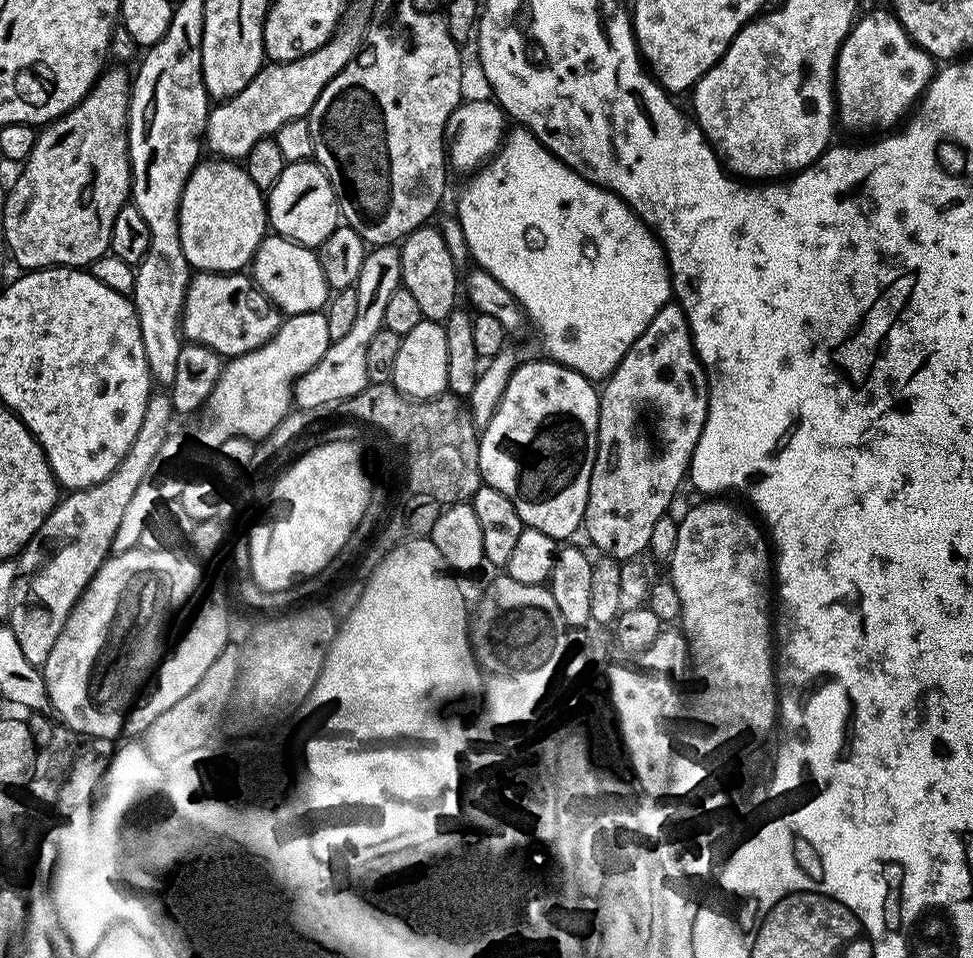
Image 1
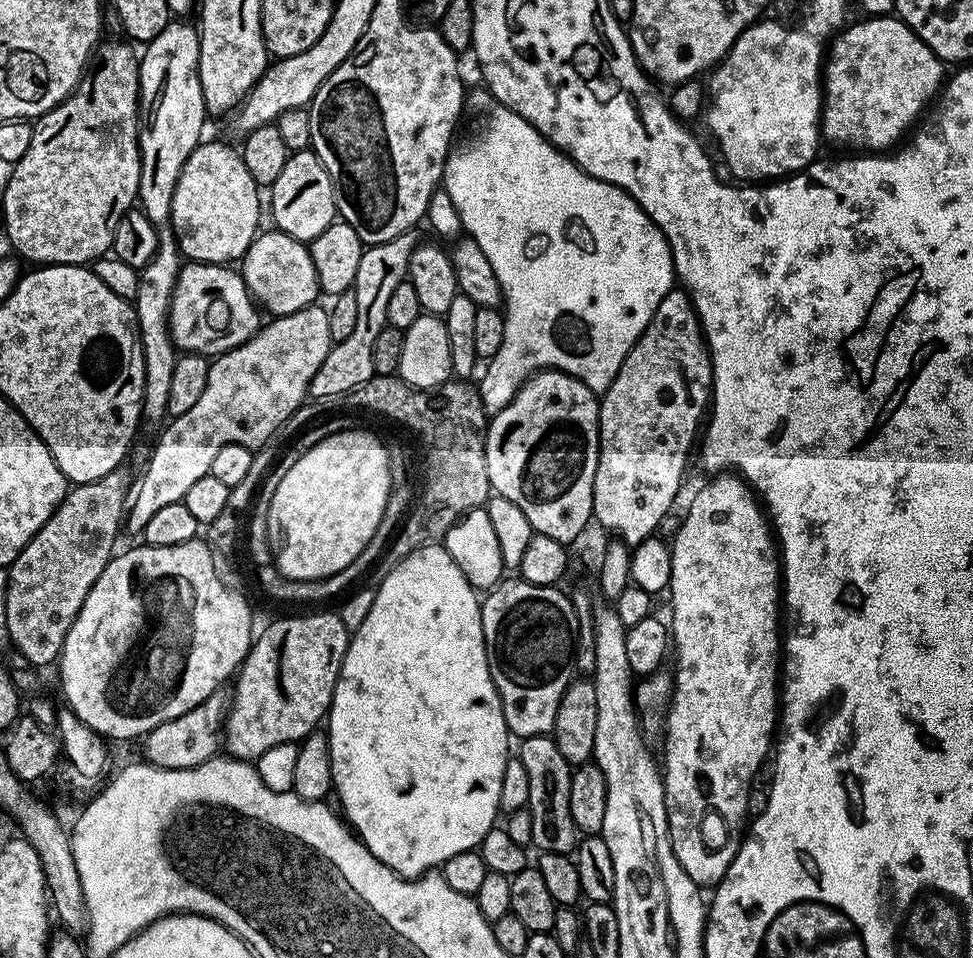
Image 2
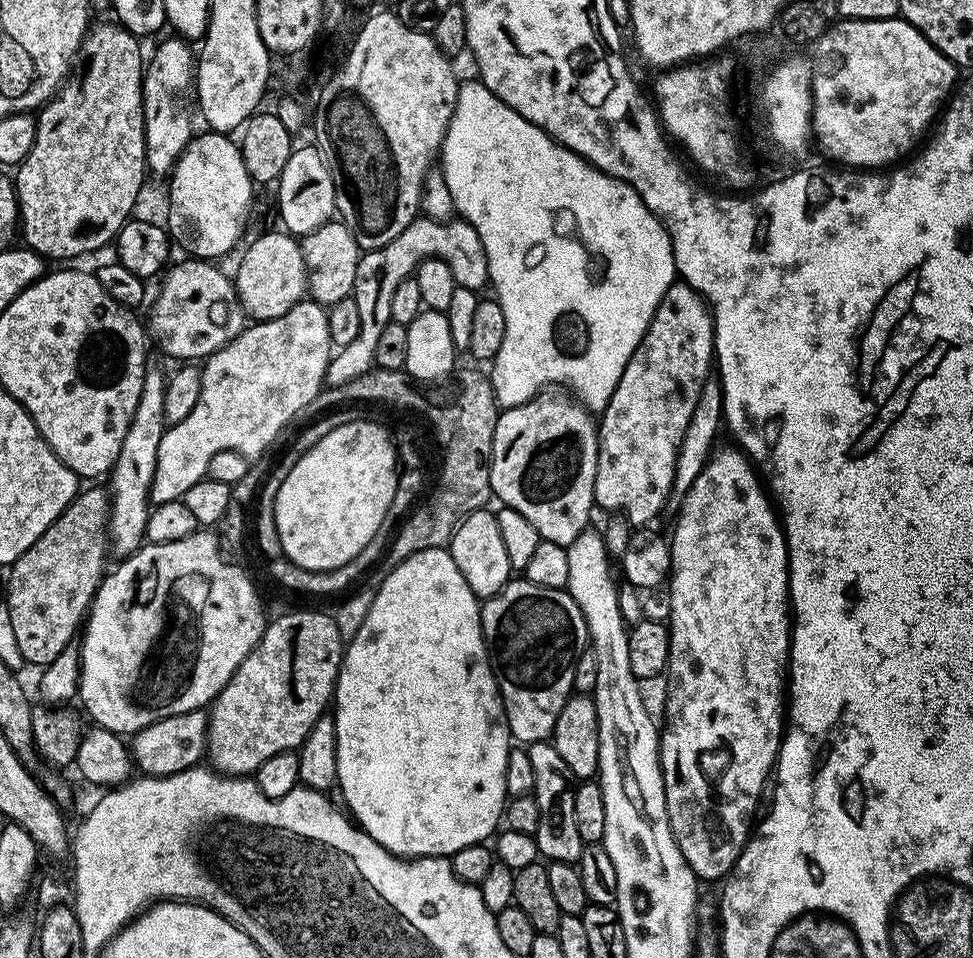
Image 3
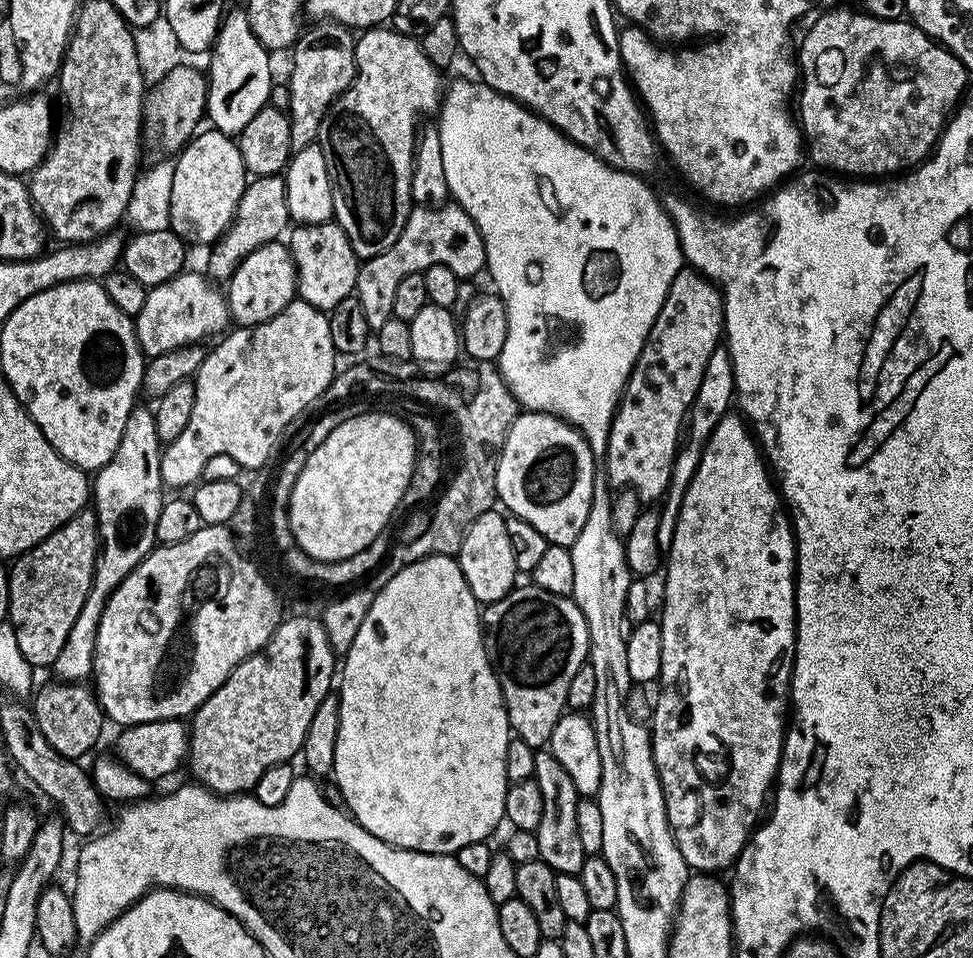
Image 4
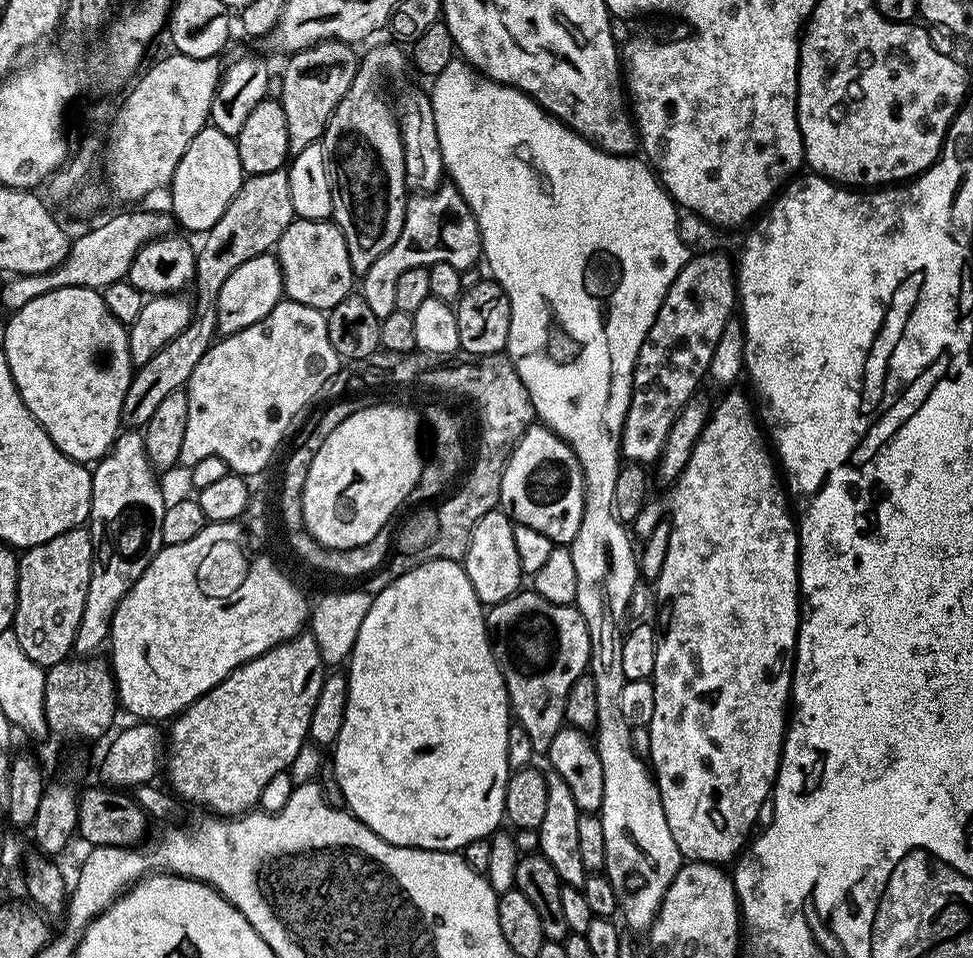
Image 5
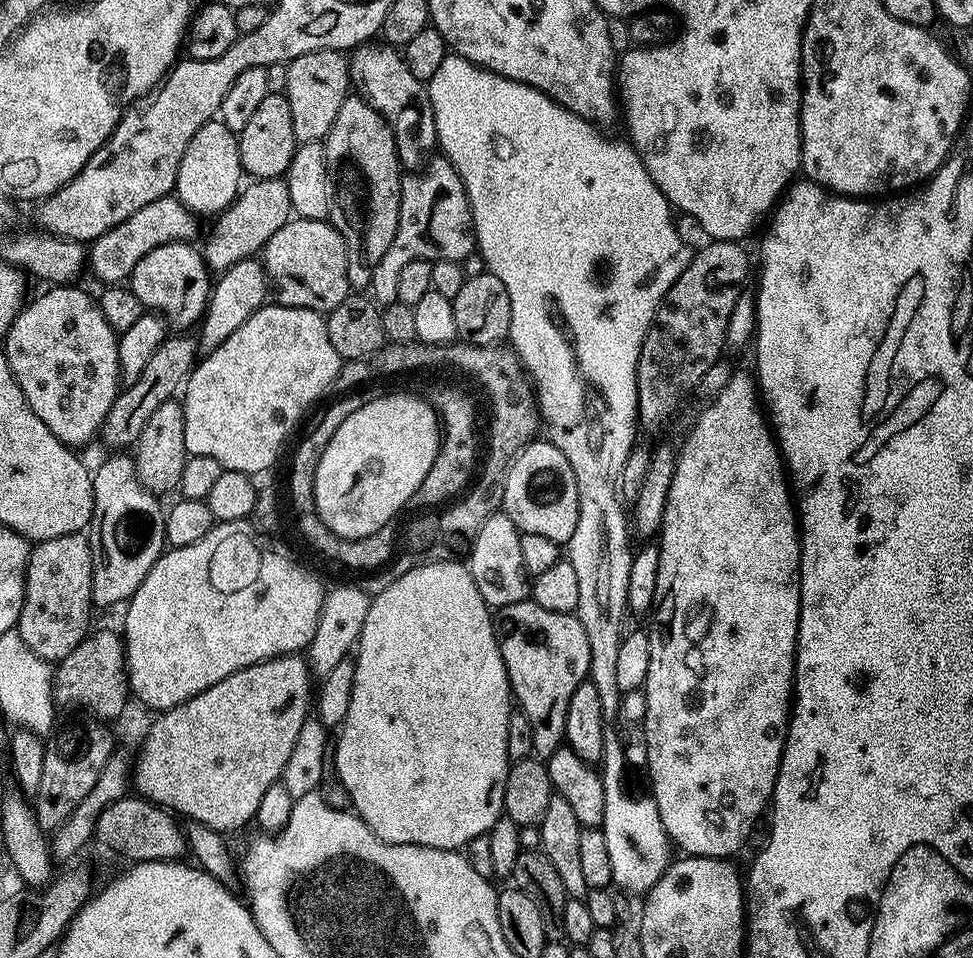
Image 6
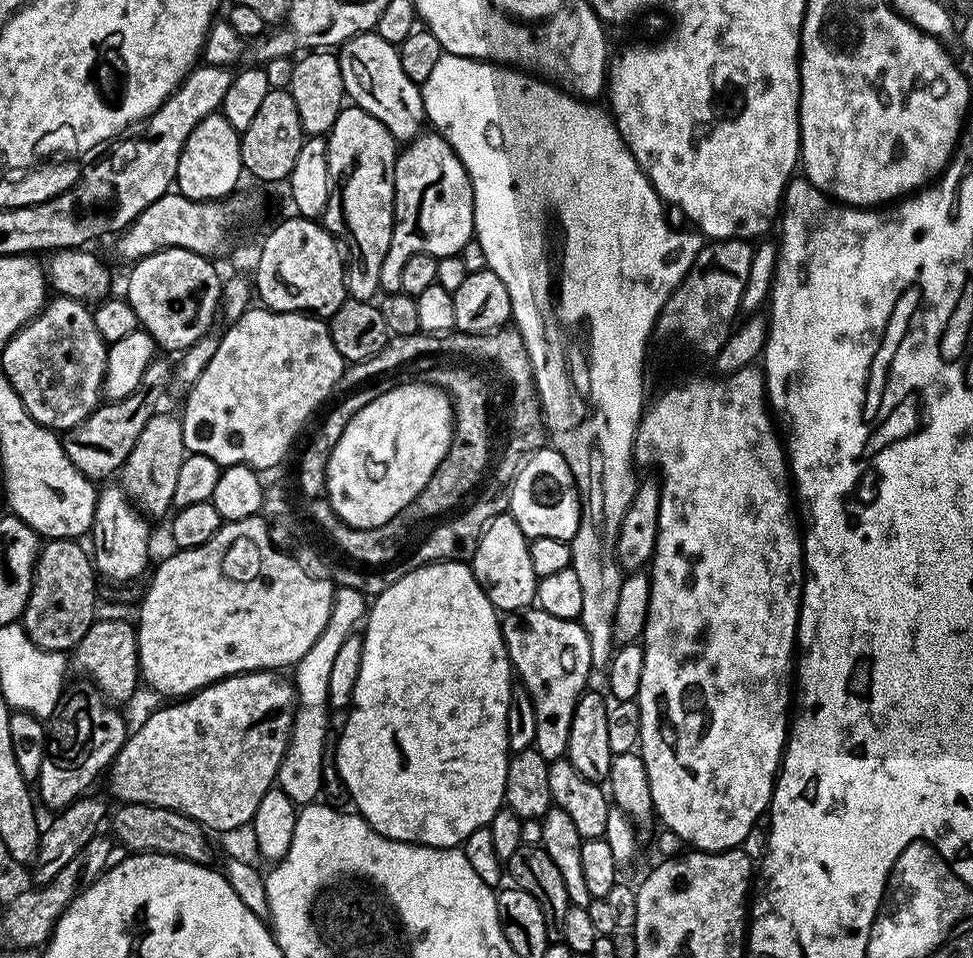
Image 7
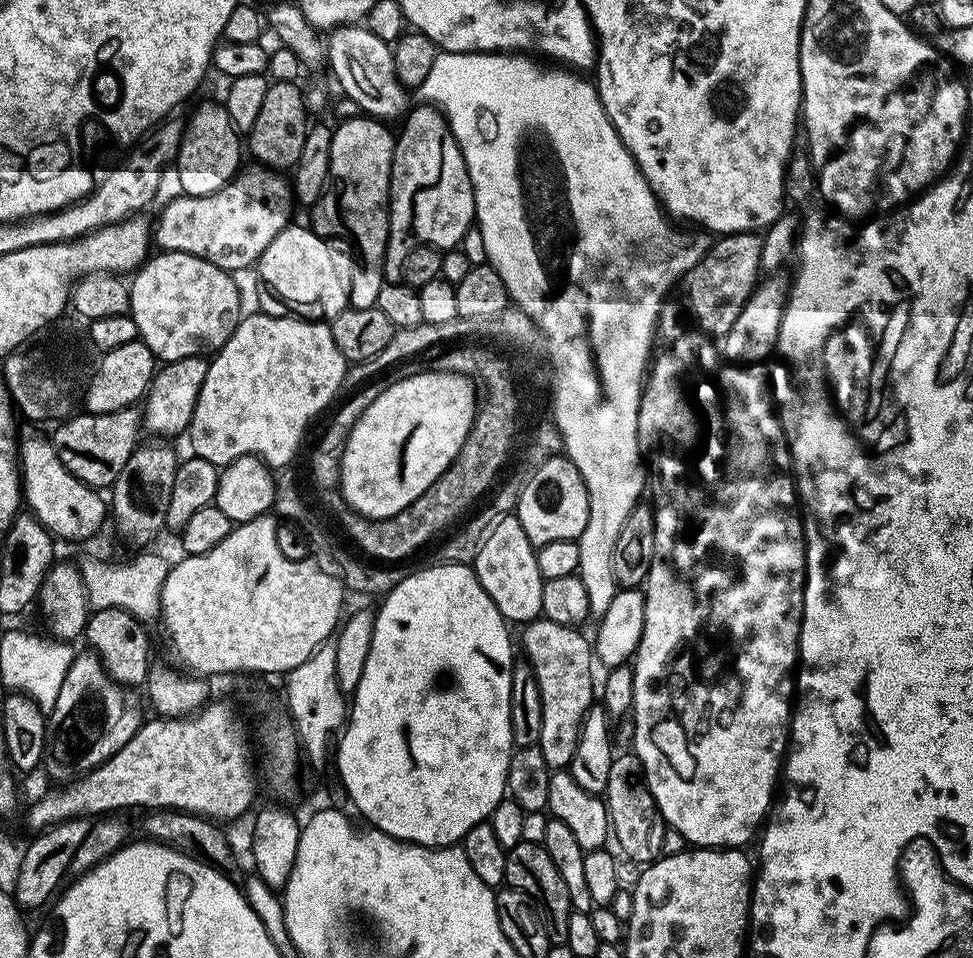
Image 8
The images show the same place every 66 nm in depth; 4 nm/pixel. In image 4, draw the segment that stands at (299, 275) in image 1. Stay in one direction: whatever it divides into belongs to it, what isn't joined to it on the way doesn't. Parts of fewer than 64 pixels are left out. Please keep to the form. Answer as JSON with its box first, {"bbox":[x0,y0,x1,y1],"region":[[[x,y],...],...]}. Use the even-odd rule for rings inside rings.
{"bbox":[226,242,297,328],"region":[[[273,242],[254,249],[241,261],[226,283],[231,323],[242,328],[252,328],[274,318],[297,296],[296,267],[292,261],[292,253],[284,242]]]}

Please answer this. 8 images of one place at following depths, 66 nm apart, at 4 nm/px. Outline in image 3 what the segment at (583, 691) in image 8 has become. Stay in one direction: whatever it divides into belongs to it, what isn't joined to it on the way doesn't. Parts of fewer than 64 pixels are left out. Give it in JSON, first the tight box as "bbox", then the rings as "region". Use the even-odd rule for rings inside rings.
{"bbox":[480,578,589,746],"region":[[[513,578],[508,581],[508,585],[501,592],[487,597],[483,601],[480,609],[480,630],[484,634],[484,646],[488,650],[488,663],[492,666],[492,673],[494,674],[496,685],[500,691],[500,697],[504,703],[504,713],[508,719],[508,730],[511,739],[520,746],[547,741],[551,737],[554,726],[558,722],[558,714],[562,714],[562,710],[566,706],[569,696],[573,695],[574,689],[572,683],[574,682],[576,658],[581,652],[585,651],[586,645],[589,643],[588,627],[586,626],[584,615],[578,606],[578,602],[574,602],[571,594],[563,588],[547,588],[546,586],[538,586],[534,582],[527,580],[527,578]]]}

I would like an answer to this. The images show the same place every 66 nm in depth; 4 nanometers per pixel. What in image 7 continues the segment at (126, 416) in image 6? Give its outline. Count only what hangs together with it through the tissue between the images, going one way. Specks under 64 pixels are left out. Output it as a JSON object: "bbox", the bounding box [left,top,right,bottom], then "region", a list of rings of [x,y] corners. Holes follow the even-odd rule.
{"bbox":[62,358,174,482],"region":[[[153,358],[150,366],[146,366],[146,374],[142,374],[142,382],[138,382],[138,390],[134,390],[134,394],[126,394],[126,398],[121,400],[101,403],[100,407],[94,409],[78,426],[69,428],[63,433],[62,443],[70,462],[74,462],[74,466],[78,466],[80,473],[88,477],[89,480],[104,482],[100,480],[106,479],[107,476],[115,477],[119,473],[130,450],[134,450],[134,442],[138,442],[138,434],[142,434],[142,426],[146,426],[146,422],[150,422],[150,418],[161,407],[160,399],[163,398],[168,383],[173,383],[174,368],[171,363],[167,364],[166,361],[160,359]]]}

